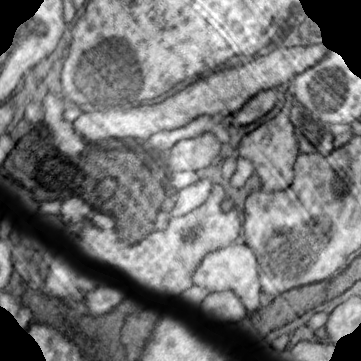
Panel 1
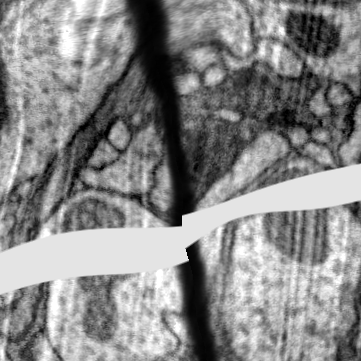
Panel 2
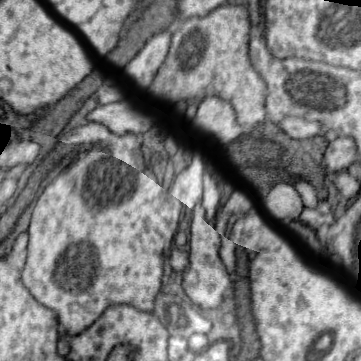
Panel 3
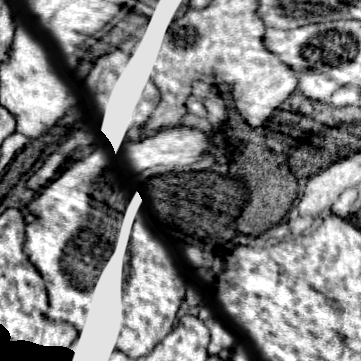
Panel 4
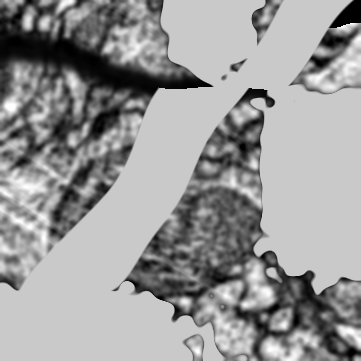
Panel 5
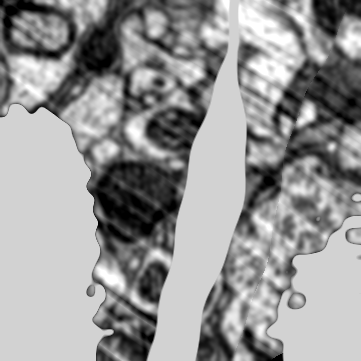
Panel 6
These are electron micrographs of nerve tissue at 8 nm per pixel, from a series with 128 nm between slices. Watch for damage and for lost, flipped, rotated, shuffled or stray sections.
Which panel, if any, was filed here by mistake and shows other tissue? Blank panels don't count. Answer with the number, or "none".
5

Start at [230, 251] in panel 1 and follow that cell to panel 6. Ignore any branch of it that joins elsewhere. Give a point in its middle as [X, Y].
[174, 128]

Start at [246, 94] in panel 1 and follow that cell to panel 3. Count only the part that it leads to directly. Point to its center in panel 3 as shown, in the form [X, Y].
[284, 202]

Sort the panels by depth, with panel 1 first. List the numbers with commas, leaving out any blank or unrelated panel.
1, 2, 3, 4, 6

